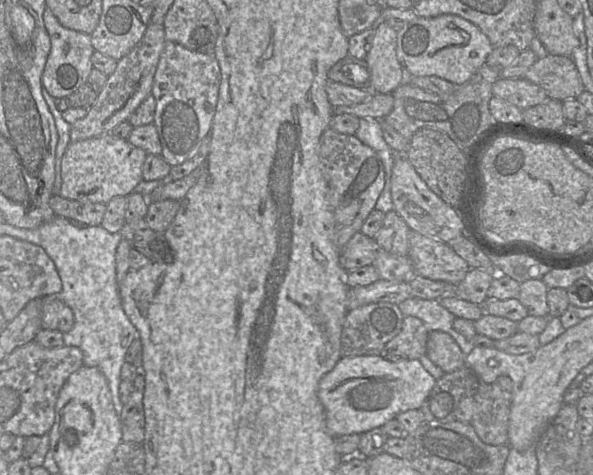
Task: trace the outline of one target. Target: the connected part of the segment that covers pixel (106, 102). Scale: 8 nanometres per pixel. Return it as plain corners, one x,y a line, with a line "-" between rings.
150,22
137,45
117,61
115,71
108,76
104,87
98,94
95,103
89,108
87,115
71,125
70,142
110,133
119,123
129,120
136,108
152,94
154,74
165,40
163,24

